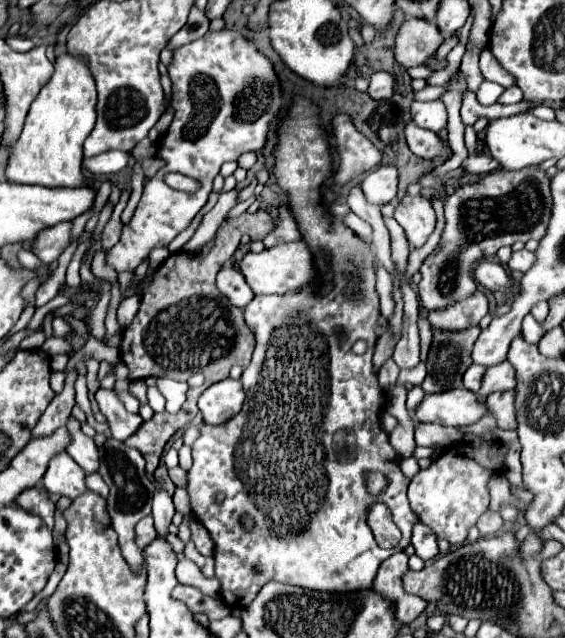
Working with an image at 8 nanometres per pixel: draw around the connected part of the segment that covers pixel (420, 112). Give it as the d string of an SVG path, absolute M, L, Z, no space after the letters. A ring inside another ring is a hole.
M414 101L410 111L414 123L424 129L432 129L434 133L438 133L440 129L446 127L446 107L442 101L428 101L428 103Z

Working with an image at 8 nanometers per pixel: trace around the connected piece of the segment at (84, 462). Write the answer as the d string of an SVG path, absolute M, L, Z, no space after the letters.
M70 417L66 423L66 429L72 437L72 441L66 445L66 453L86 471L86 473L94 473L98 471L98 449L94 445L94 441L90 437L86 437L80 429L80 423Z

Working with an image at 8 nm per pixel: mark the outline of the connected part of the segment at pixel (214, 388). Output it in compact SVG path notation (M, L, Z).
M224 379L210 385L198 399L198 409L204 415L204 421L210 425L220 425L234 417L244 403L242 383L234 379Z

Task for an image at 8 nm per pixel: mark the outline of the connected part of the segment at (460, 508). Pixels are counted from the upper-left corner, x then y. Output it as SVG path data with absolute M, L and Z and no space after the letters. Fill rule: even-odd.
M460 441L446 447L436 463L432 463L428 469L420 469L410 481L410 509L440 539L448 539L452 545L462 545L468 537L468 529L476 525L476 519L488 509L488 479L504 467L504 455L506 447L498 443L484 443L484 447L468 447ZM492 451L498 451L500 457L492 459Z

